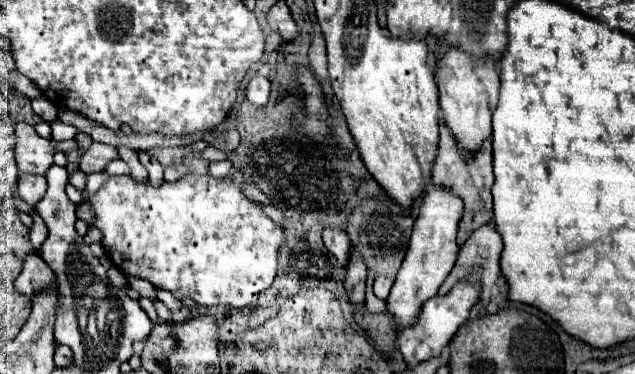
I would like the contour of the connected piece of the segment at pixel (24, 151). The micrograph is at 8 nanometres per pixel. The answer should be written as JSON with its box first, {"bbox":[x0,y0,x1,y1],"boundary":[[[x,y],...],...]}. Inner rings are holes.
{"bbox":[16,125,78,175],"boundary":[[[16,125],[16,159],[20,173],[46,175],[48,167],[54,165],[54,153],[68,151],[74,147],[78,147],[76,141],[56,143],[50,139],[42,139],[32,125]]]}

